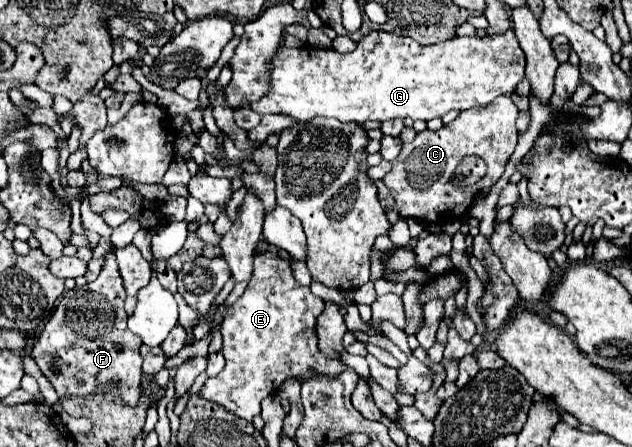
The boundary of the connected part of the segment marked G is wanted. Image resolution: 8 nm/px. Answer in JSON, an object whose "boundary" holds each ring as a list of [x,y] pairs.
{"boundary":[[[513,29],[503,35],[485,37],[455,37],[435,45],[419,45],[417,41],[385,31],[373,31],[357,43],[353,53],[341,55],[335,49],[319,47],[279,47],[277,55],[271,59],[271,79],[269,91],[257,103],[249,107],[259,115],[279,113],[295,119],[295,123],[313,121],[315,117],[333,117],[341,123],[365,123],[369,119],[421,119],[429,121],[443,117],[447,111],[465,111],[473,107],[489,105],[493,99],[505,93],[513,93],[515,85],[525,77],[525,55],[517,43]]]}

